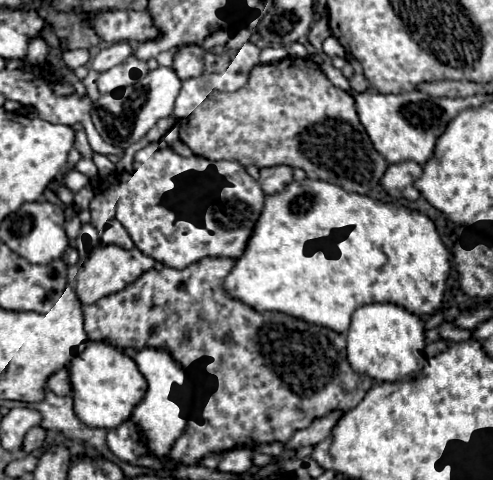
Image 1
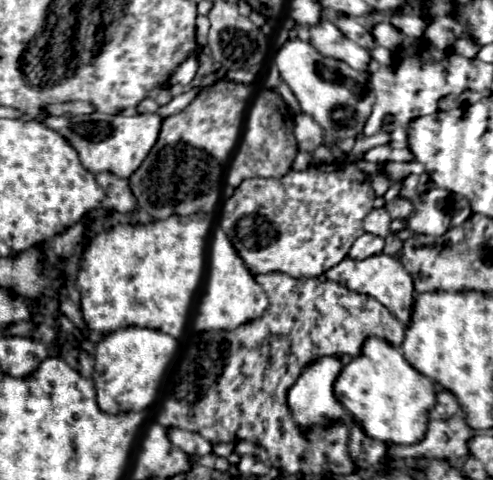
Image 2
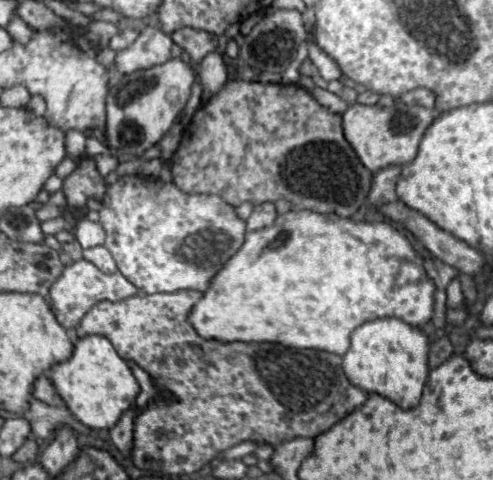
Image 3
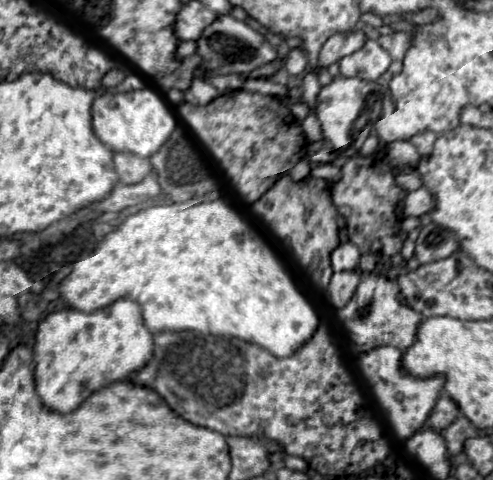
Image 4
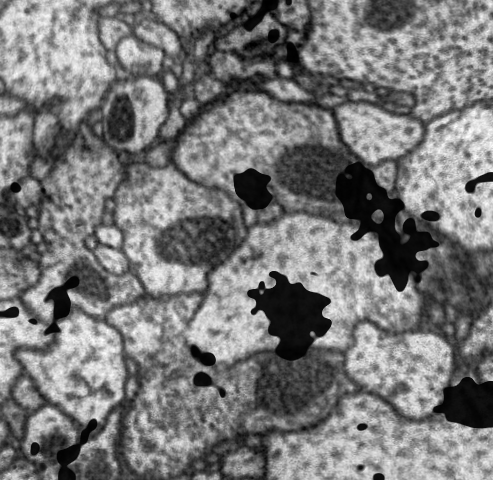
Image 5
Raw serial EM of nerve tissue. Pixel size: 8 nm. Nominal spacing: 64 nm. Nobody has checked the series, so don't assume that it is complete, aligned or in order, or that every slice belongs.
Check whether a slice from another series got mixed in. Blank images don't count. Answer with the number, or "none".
none

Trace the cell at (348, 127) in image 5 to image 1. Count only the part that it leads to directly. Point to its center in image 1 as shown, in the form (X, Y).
(398, 127)

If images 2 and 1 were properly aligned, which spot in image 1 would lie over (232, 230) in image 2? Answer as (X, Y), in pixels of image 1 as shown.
(250, 211)

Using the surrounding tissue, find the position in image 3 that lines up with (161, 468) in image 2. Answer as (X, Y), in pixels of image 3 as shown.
(329, 474)

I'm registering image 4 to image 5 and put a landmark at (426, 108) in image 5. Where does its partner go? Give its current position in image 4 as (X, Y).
(96, 86)

